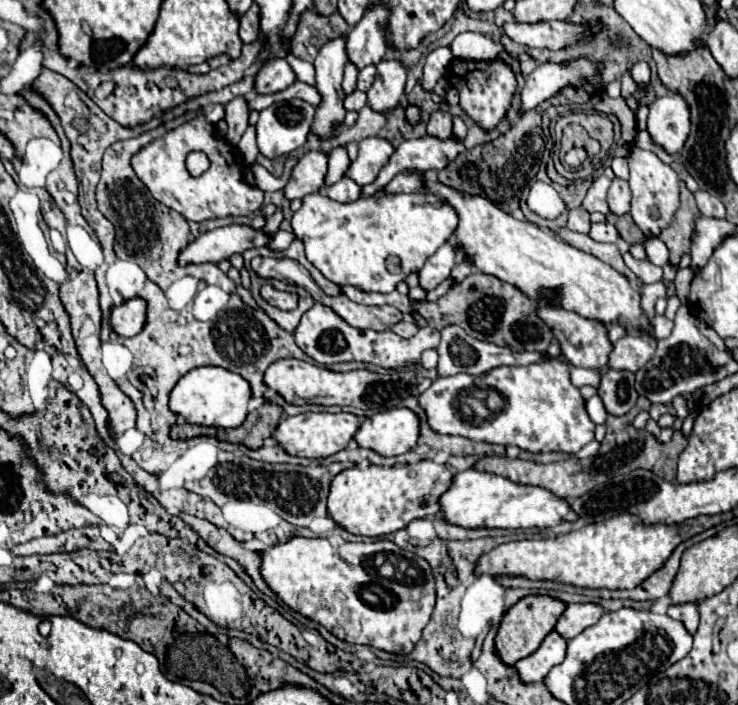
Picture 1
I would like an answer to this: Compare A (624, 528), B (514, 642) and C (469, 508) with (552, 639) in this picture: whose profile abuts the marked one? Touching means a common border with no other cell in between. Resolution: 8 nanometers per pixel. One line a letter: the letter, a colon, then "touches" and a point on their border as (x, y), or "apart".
A: apart
B: touches (535, 650)
C: apart

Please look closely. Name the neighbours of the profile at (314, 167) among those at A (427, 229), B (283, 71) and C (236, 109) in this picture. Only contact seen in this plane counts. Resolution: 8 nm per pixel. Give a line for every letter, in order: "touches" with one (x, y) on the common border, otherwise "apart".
A: touches (311, 193)
B: apart
C: apart

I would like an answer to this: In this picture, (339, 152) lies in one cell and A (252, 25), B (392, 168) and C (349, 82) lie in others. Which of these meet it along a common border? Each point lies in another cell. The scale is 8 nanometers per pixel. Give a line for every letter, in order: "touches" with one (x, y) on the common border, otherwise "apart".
A: apart
B: apart
C: apart

